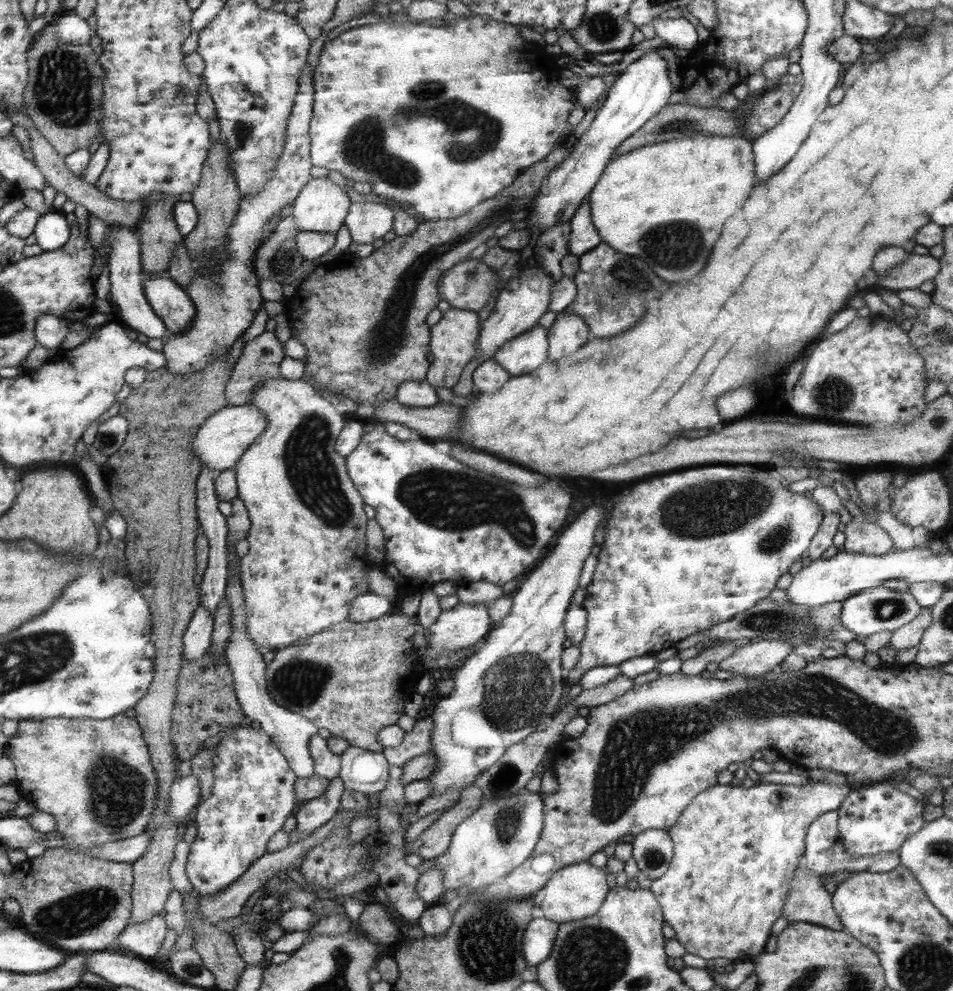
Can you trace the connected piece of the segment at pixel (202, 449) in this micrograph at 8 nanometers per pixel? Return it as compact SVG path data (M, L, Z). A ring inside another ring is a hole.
M249 403L241 406L227 405L205 419L193 439L192 453L202 468L210 468L214 470L214 474L233 469L248 446L264 432L267 425L263 413L256 406Z

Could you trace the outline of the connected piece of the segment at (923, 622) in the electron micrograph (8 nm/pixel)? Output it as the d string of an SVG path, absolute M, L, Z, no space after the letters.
M921 608L921 612L909 624L892 632L888 647L897 653L899 650L903 651L920 645L924 631L931 625L931 616L930 608Z

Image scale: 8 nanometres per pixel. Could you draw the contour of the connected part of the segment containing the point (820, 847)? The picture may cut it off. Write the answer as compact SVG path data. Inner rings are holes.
M829 811L817 817L811 825L808 826L808 832L805 833L805 848L802 865L819 877L823 874L833 874L842 870L853 873L884 873L899 865L897 851L881 851L870 855L852 855L846 853L843 841L838 833L838 814L836 811Z

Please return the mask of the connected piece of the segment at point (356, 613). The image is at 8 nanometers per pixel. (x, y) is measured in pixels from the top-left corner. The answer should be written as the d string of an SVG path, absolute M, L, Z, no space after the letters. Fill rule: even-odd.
M379 590L368 591L350 602L348 618L345 620L353 623L373 621L391 612L390 608L388 598Z

